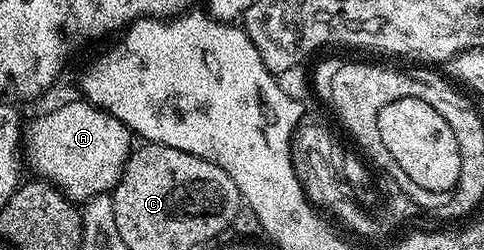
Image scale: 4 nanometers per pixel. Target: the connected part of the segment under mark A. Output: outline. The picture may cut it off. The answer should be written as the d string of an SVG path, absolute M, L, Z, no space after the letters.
M77 97L73 103L64 103L45 115L40 115L32 123L32 128L26 131L26 159L32 162L37 176L47 179L73 203L80 205L94 198L95 195L107 195L122 177L124 164L134 150L134 136L128 126L118 117L93 103Z

